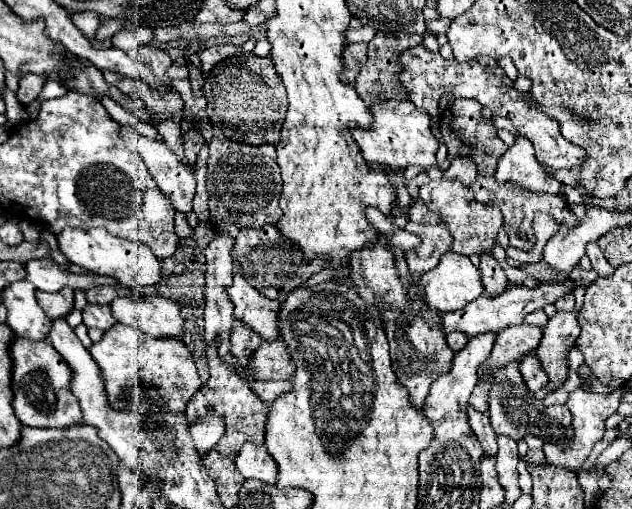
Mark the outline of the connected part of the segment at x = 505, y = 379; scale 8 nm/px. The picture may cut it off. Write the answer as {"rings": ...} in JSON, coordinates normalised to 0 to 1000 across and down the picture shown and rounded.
{"rings":[[[809,717],[809,725],[796,725],[796,733],[783,733],[783,752],[777,760],[777,780],[774,780],[774,819],[783,851],[802,855],[815,866],[843,851],[847,859],[866,870],[900,874],[907,862],[903,807],[897,804],[897,796],[859,800],[856,788],[850,788],[847,776],[834,764],[834,756],[828,756],[828,741],[818,721],[821,717]]]}

